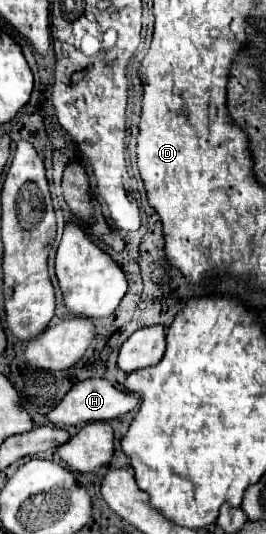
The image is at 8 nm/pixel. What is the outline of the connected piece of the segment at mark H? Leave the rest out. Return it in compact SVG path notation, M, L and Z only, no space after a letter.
M88 378L84 382L78 382L70 388L70 392L62 398L62 402L48 412L48 420L56 426L76 426L76 424L88 424L88 422L108 422L114 418L120 418L134 410L140 402L140 396L130 392L116 390L106 378Z

